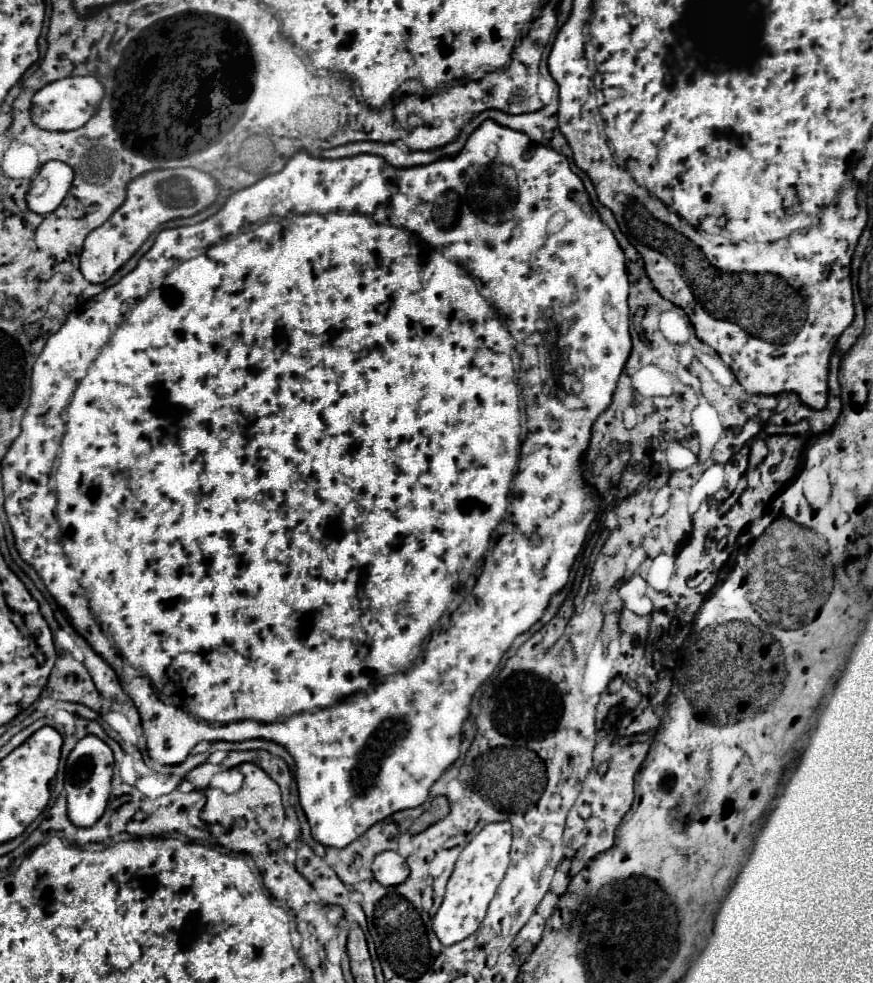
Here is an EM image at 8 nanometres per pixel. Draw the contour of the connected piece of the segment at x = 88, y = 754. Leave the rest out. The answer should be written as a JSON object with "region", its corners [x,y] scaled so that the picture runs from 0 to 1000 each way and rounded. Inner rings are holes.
{"region":[[[97,749],[95,753],[90,753],[77,771],[77,783],[74,783],[77,828],[86,840],[102,842],[116,832],[123,820],[125,804],[127,804],[127,789],[129,789],[127,761],[111,749]]]}

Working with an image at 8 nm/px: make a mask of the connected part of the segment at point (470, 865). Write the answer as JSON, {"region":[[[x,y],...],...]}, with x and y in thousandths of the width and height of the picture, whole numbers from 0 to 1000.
{"region":[[[562,836],[558,838],[528,867],[521,885],[512,899],[512,909],[505,924],[496,934],[496,948],[505,960],[517,962],[535,952],[540,952],[556,934],[558,922],[565,916],[569,901],[574,899],[578,885],[583,881],[583,863],[585,863],[585,836]]]}

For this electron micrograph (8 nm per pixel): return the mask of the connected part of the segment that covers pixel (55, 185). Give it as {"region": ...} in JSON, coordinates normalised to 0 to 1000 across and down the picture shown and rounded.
{"region":[[[68,163],[54,165],[38,181],[36,191],[31,195],[33,212],[47,220],[58,218],[77,199],[81,187],[84,187],[84,171],[79,167]]]}

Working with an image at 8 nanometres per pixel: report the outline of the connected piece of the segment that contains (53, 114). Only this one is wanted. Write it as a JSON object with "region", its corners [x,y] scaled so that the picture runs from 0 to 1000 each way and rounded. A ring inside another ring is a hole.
{"region":[[[79,77],[79,79],[65,81],[65,83],[49,87],[38,98],[36,120],[49,132],[74,132],[74,134],[88,132],[109,118],[118,102],[118,96],[120,96],[120,90],[109,77]]]}

